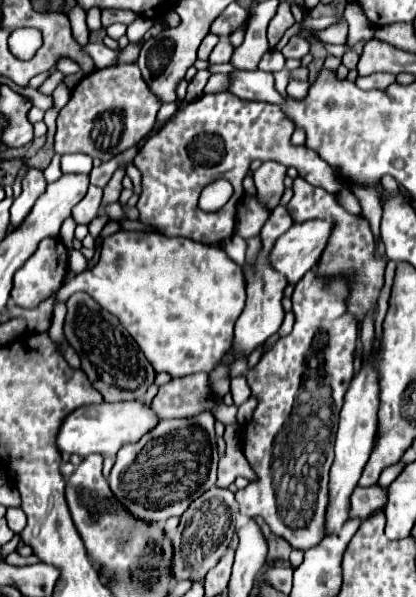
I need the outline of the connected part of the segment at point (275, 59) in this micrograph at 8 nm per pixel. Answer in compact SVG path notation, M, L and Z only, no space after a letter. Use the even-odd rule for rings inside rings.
M279 50L265 52L259 62L259 70L265 70L265 72L279 72L283 68L285 68L285 56Z

